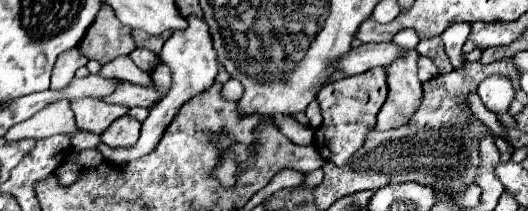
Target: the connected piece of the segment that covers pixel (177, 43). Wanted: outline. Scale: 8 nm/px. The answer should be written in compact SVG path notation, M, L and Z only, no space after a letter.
M196 16L188 18L188 28L184 32L174 32L166 42L164 48L160 50L160 62L166 64L172 72L172 86L168 90L168 94L154 106L150 108L150 116L142 122L142 130L140 130L140 138L134 146L128 148L110 148L106 144L98 144L96 150L104 156L106 162L114 162L114 164L126 164L132 162L148 152L152 152L158 146L158 140L162 138L166 126L170 124L170 120L174 120L174 116L180 112L182 104L186 104L186 100L194 98L198 92L204 92L206 88L210 88L214 84L214 78L218 74L218 62L216 62L216 52L212 46L212 38L208 32L208 24Z

